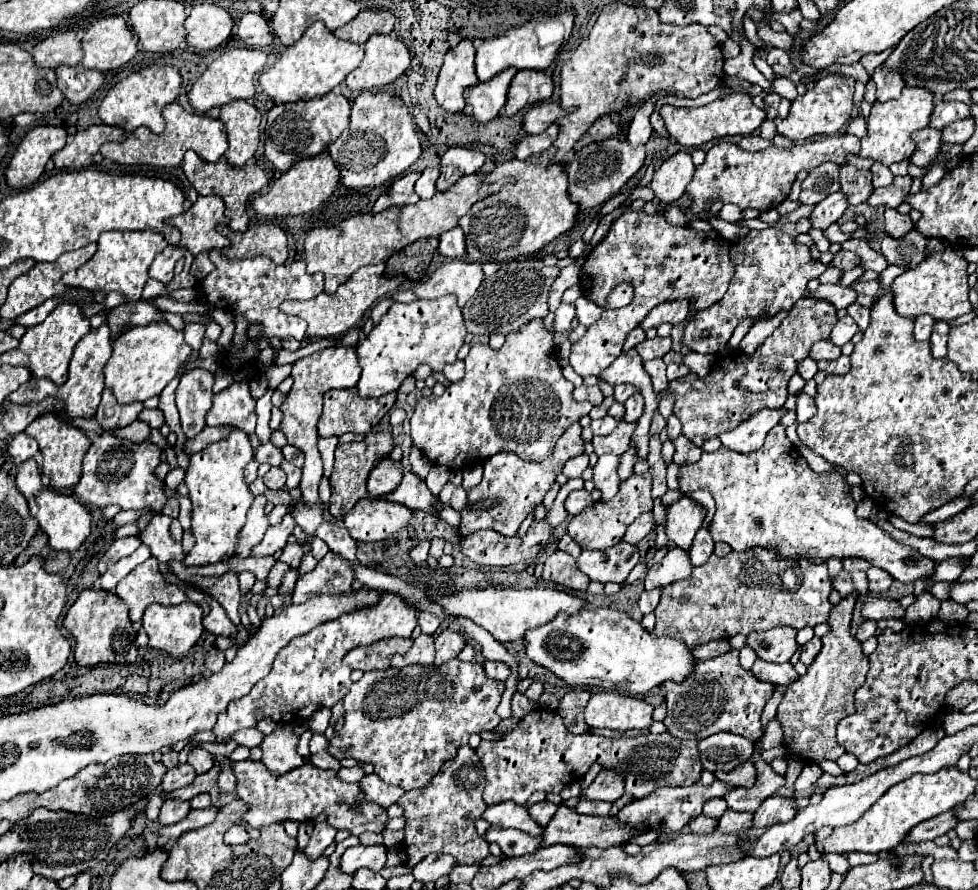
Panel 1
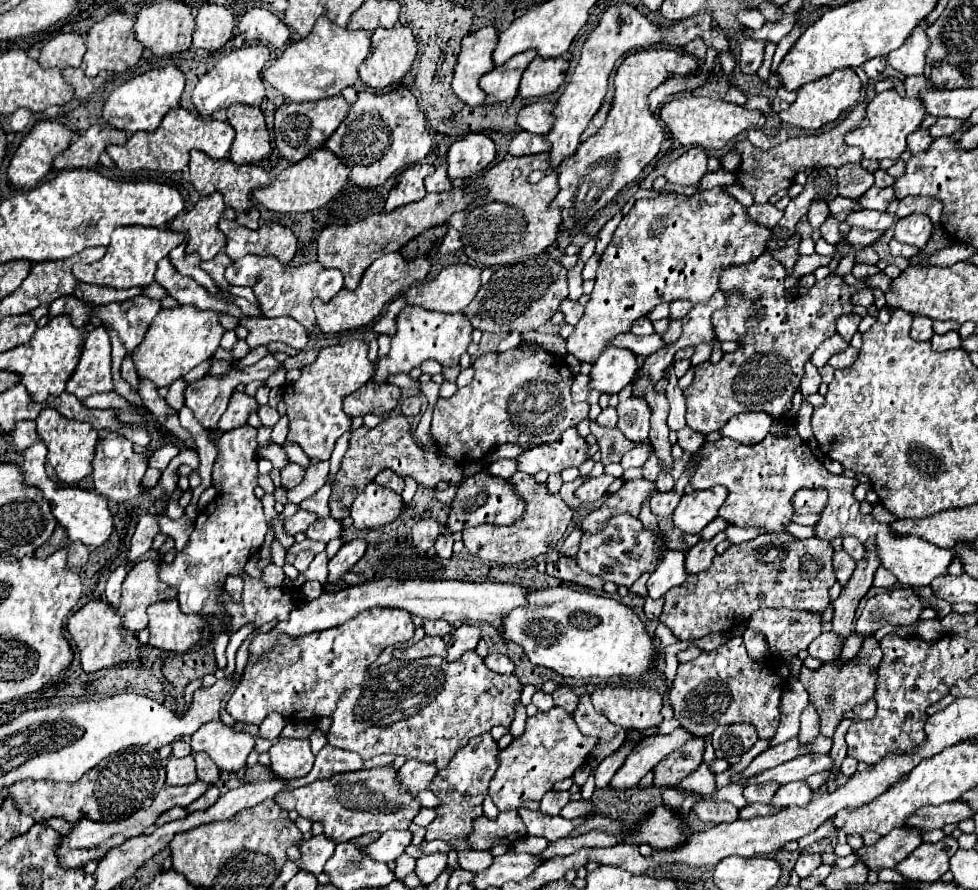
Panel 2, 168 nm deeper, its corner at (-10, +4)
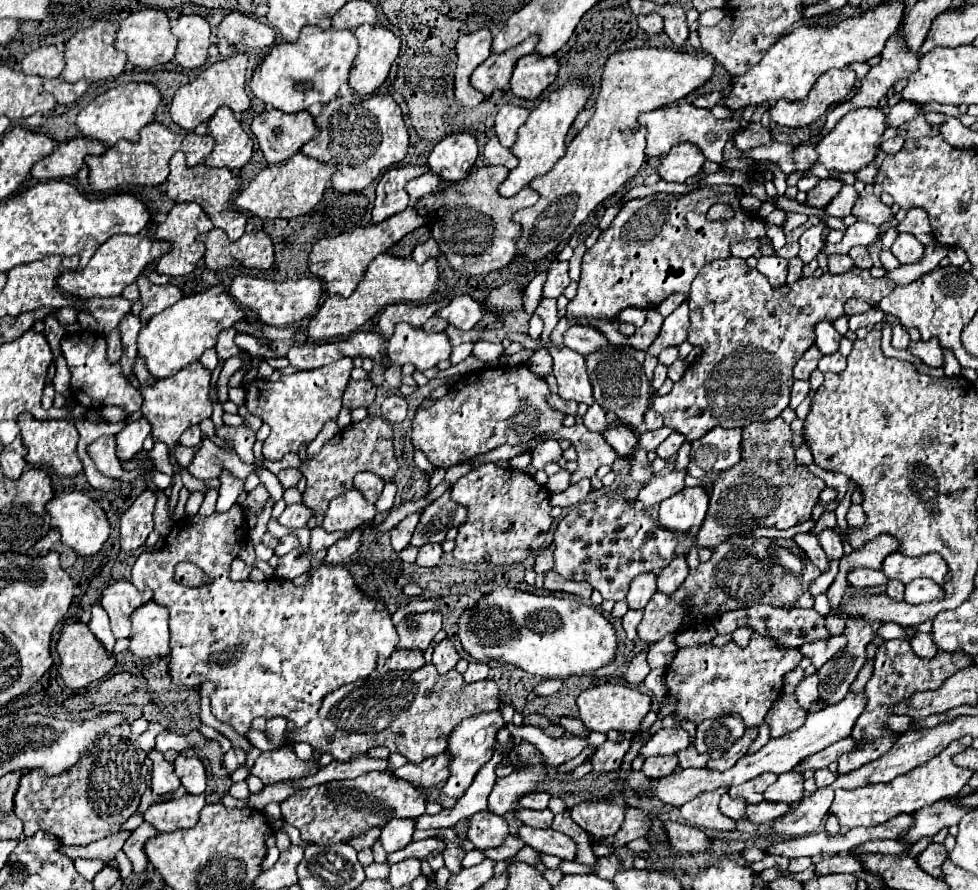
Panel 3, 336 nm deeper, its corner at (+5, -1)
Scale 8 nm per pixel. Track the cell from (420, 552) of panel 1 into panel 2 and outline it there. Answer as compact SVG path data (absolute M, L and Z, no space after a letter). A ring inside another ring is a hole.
M431 518L419 520L413 526L413 542L421 550L429 550L435 544L437 536L439 536L439 524L435 520L431 520Z

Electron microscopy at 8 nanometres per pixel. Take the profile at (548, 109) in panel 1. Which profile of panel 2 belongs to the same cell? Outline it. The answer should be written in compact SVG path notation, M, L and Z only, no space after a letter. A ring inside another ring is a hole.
M533 102L527 104L519 112L519 126L531 134L547 134L551 126L555 124L555 116L551 114L551 108L555 108L551 102Z

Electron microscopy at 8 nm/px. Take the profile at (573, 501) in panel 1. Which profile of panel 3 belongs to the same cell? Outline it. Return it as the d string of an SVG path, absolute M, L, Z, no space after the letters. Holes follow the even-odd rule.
M584 479L584 481L580 481L580 483L576 483L576 485L570 485L566 491L562 491L562 493L556 493L556 495L552 495L550 497L550 505L552 507L572 507L572 505L578 505L580 501L584 501L586 497L588 497L588 493L590 493L590 481L588 479Z

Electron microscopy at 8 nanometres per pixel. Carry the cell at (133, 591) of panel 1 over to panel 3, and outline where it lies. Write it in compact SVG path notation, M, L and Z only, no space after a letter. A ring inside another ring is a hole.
M114 581L104 589L102 593L102 609L110 617L110 627L114 631L116 639L128 637L128 625L130 625L130 615L134 609L140 605L148 603L152 599L152 591L144 589L138 591L130 581Z

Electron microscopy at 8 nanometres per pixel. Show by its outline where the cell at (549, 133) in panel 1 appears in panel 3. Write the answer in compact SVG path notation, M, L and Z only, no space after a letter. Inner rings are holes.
M492 137L484 147L484 161L486 165L502 165L506 169L514 169L518 165L518 159L510 153L510 149L502 147L496 137Z

